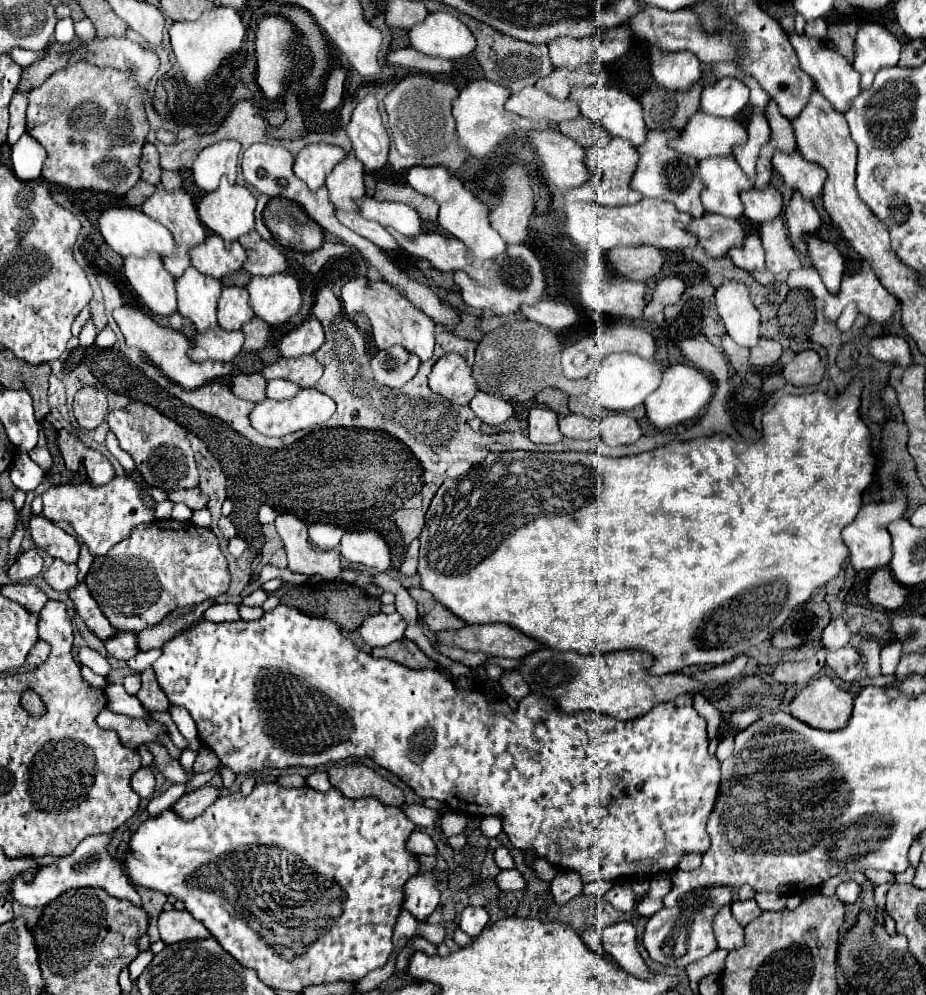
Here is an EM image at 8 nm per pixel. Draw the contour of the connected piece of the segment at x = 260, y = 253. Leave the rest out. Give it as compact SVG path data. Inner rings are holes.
M251 231L251 235L243 235L243 239L239 239L239 243L243 245L243 249L247 253L243 269L249 271L251 275L267 277L267 275L285 271L285 255L277 247L273 247L271 243L261 239L261 235L257 231Z

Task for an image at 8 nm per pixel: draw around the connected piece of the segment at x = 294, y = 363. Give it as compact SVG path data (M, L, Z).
M301 355L299 359L281 357L279 361L265 365L263 369L263 377L267 381L289 379L289 381L299 383L303 389L313 387L321 375L323 375L323 365L315 359L315 355Z

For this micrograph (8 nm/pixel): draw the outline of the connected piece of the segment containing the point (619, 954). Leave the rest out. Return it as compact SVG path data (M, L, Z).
M621 921L613 923L603 929L601 933L603 945L607 953L631 975L637 975L639 979L651 979L651 969L645 965L643 957L637 949L637 931L633 923Z

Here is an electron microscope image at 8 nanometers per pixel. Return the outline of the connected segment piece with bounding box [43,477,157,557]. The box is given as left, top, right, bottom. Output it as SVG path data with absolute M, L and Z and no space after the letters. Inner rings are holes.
M115 477L105 485L57 485L43 493L43 515L57 521L67 521L73 525L75 533L89 547L93 557L105 555L113 545L127 539L131 531L139 525L151 525L157 521L155 509L147 507L137 491L137 485L129 477Z

